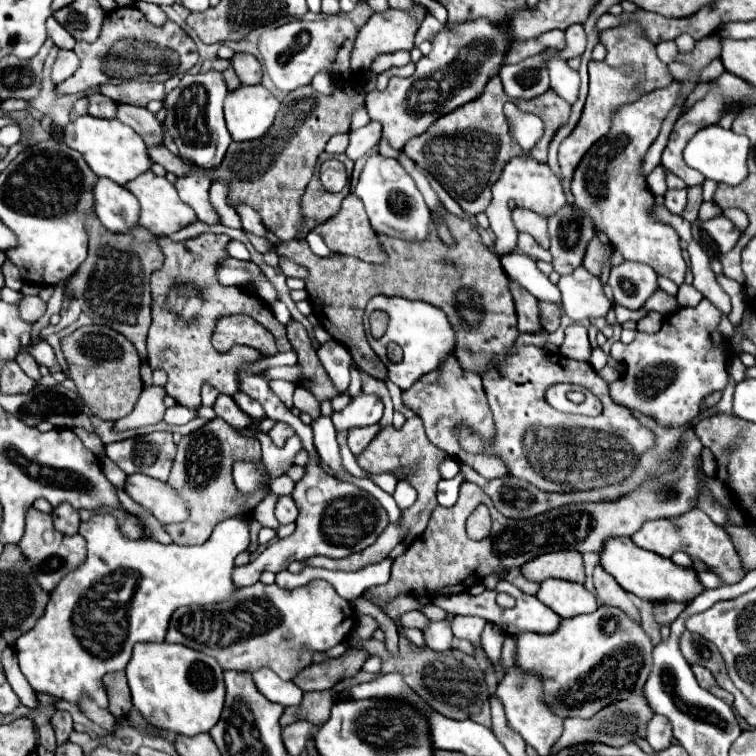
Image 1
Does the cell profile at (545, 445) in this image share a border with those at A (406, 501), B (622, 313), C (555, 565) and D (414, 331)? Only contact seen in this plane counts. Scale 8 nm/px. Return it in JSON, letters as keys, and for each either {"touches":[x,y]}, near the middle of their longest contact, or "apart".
{"A":"apart","B":"apart","C":"apart","D":"apart"}

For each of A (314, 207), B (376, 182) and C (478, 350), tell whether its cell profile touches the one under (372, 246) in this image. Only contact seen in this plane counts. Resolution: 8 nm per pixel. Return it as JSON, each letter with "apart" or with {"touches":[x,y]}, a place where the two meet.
{"A":{"touches":[336,214]},"B":{"touches":[365,211]},"C":{"touches":[366,260]}}

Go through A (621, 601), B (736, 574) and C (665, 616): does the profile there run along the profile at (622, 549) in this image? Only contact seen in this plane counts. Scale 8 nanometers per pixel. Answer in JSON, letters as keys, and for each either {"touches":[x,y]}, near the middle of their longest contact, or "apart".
{"A":{"touches":[613,578]},"B":{"touches":[647,549]},"C":{"touches":[670,601]}}

